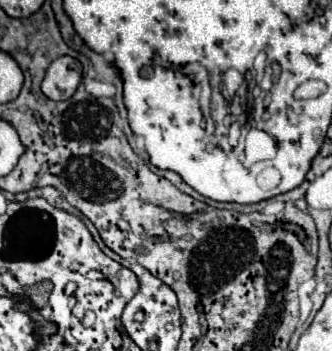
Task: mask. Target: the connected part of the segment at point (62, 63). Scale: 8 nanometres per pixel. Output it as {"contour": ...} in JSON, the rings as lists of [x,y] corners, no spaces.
{"contour":[[[62,56],[62,58],[56,58],[48,70],[46,70],[46,76],[42,80],[42,94],[50,100],[68,100],[78,84],[80,84],[80,68],[78,68],[78,60],[70,58],[70,56]]]}

